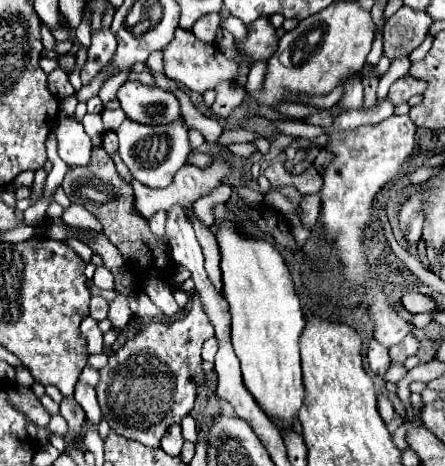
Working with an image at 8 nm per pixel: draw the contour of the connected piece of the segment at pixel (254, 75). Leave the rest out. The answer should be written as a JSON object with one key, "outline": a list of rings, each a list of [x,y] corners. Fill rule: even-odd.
{"outline":[[[267,60],[255,62],[249,71],[245,90],[256,93],[262,90],[264,76],[267,68]]]}

